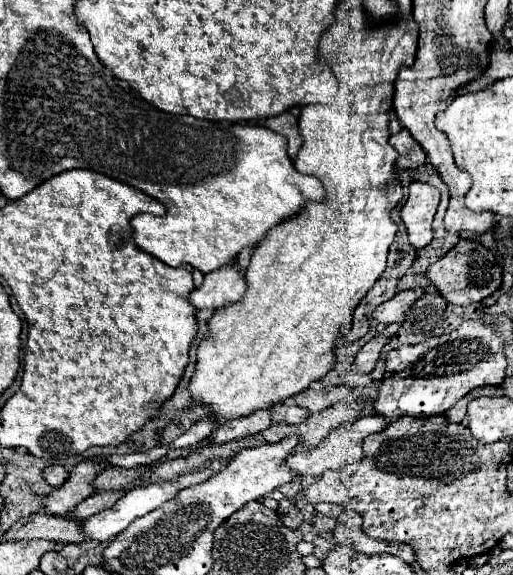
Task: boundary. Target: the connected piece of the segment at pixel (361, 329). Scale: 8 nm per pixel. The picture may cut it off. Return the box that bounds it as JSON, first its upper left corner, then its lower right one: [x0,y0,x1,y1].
[341,302,369,342]

